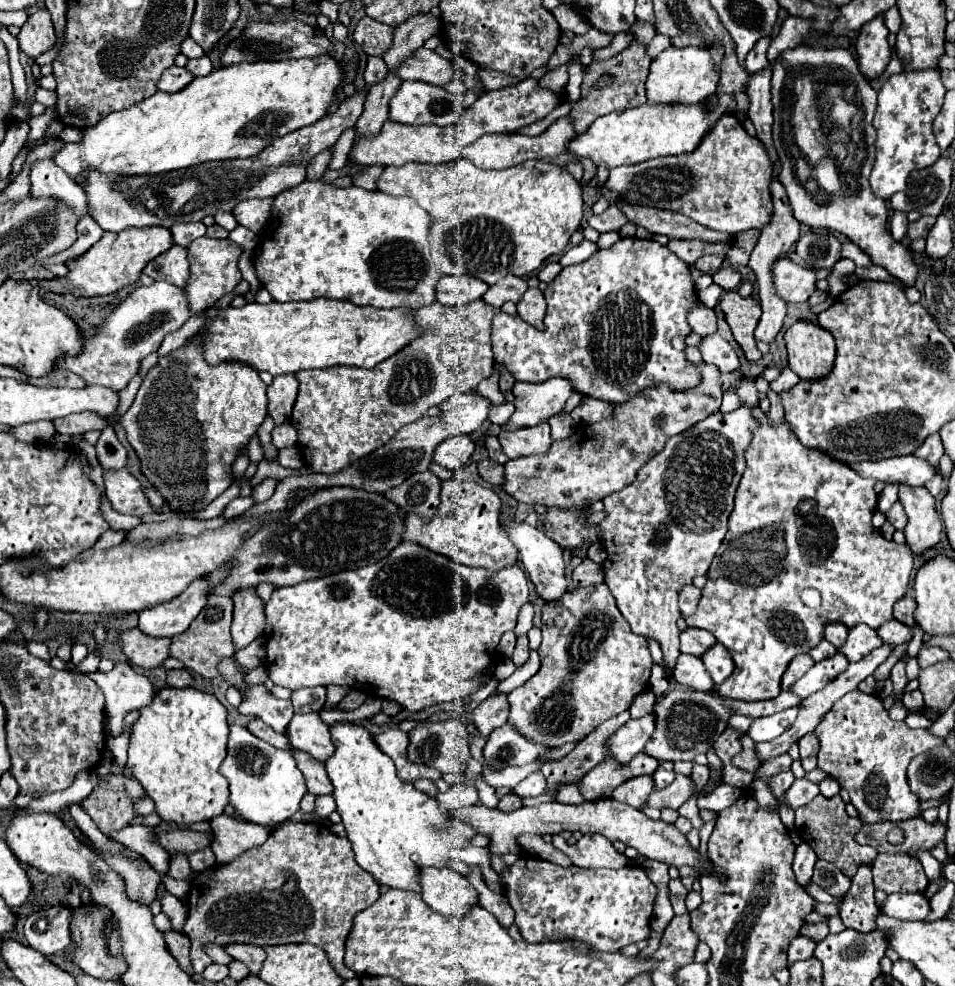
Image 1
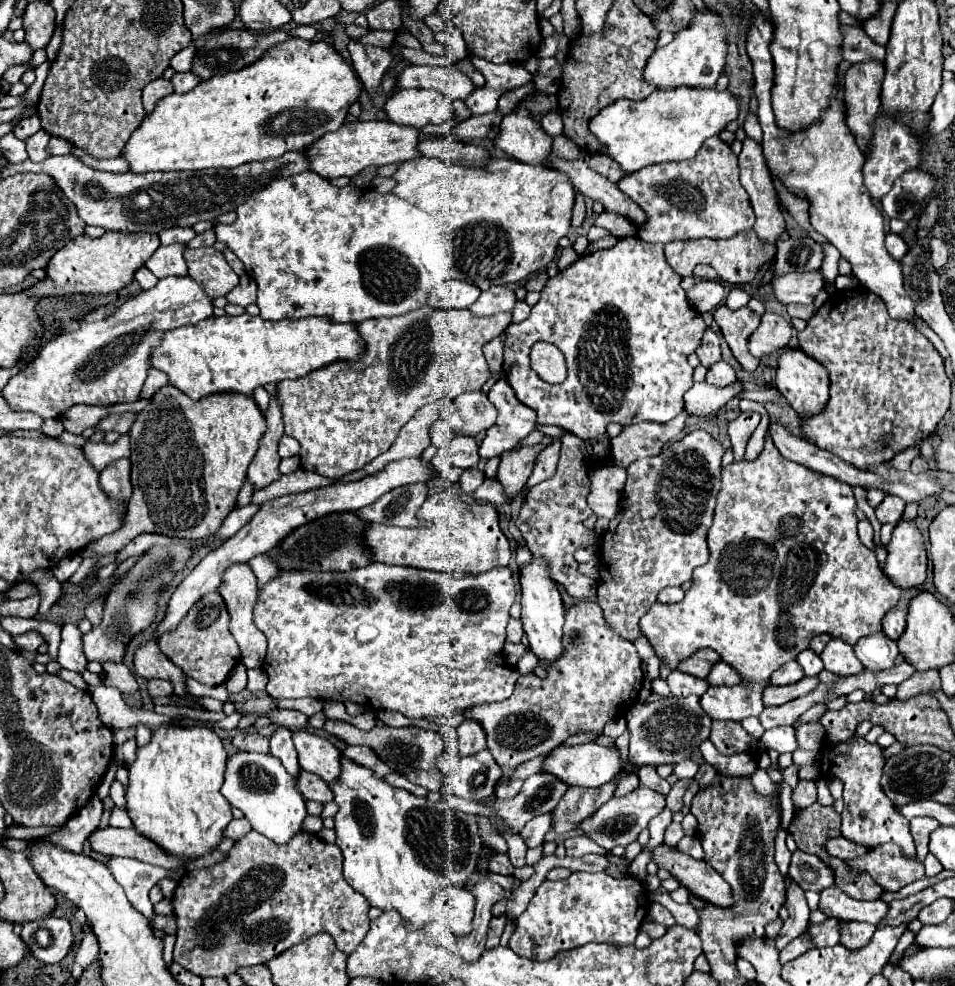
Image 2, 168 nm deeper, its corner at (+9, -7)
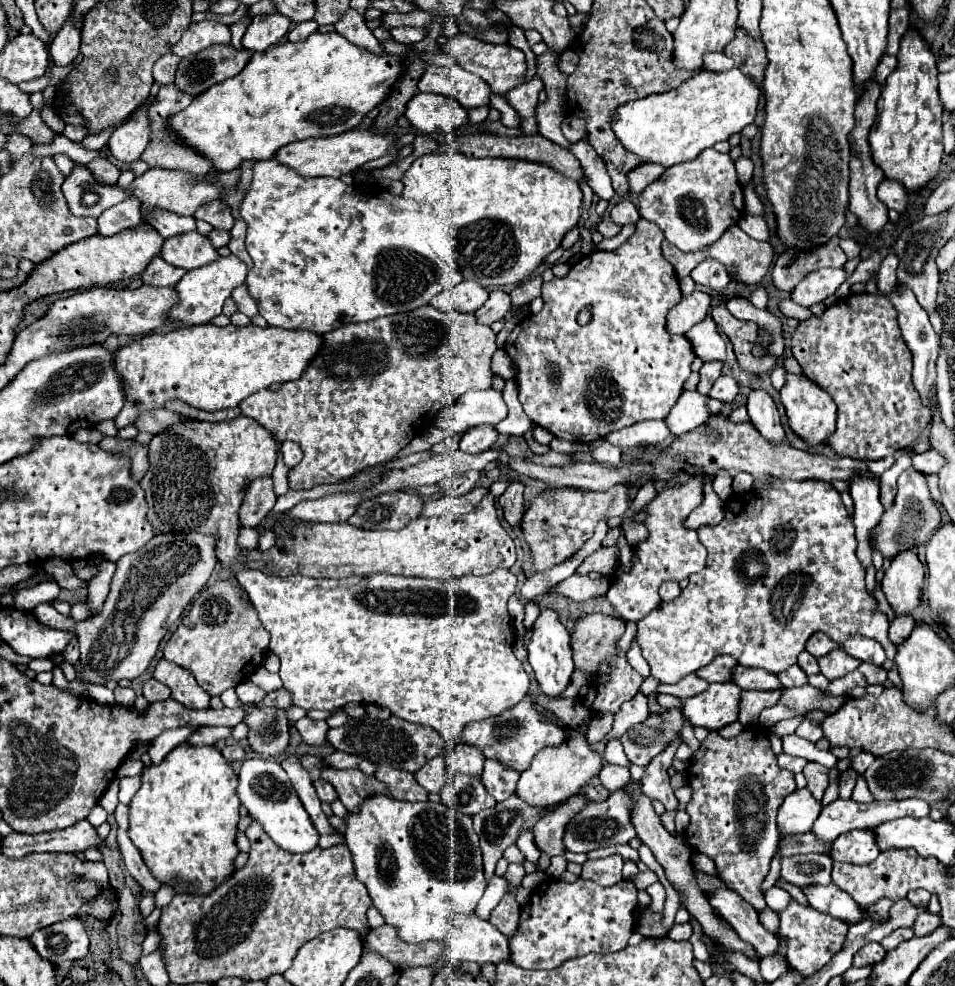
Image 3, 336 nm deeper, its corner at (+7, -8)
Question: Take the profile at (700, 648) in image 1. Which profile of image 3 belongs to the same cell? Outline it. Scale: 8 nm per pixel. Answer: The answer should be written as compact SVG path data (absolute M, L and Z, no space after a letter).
M716 656L708 666L700 668L696 674L706 682L730 682L734 666L738 666L734 656Z

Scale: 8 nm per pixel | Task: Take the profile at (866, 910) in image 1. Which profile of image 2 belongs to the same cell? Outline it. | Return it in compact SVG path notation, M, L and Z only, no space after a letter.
M852 921L852 923L840 923L840 943L848 949L860 949L864 947L872 933L876 931L876 927L868 925L868 923L860 923L860 921Z

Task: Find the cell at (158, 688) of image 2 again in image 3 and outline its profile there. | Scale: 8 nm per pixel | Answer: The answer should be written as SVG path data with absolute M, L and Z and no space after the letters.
M150 678L148 682L144 682L144 698L146 698L148 702L166 700L166 698L170 698L170 688L166 688L166 684Z

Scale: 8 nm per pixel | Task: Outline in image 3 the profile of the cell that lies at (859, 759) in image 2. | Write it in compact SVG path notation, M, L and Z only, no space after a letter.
M854 830L832 842L830 858L848 864L870 864L878 856L878 846L870 830Z

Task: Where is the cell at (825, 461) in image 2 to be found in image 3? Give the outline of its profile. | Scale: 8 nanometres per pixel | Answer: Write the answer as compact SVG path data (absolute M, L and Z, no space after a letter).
M760 388L752 390L748 394L746 408L748 408L748 416L750 416L752 424L760 430L760 434L764 438L768 438L772 442L786 440L786 434L784 434L782 424L780 424L778 408L766 390L760 390Z

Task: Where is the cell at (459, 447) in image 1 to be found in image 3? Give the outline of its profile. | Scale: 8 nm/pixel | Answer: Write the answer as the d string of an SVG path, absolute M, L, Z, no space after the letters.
M482 424L478 428L470 428L470 432L464 434L460 442L460 450L468 454L478 454L484 450L490 450L494 442L498 440L498 430L492 424Z

